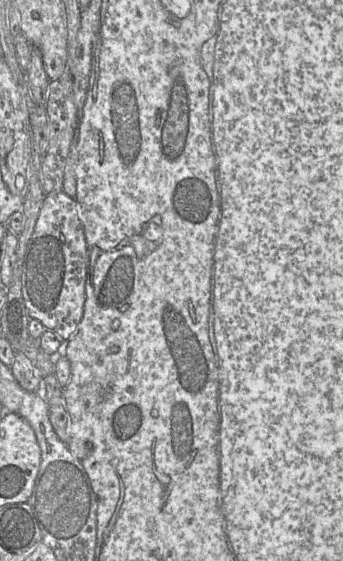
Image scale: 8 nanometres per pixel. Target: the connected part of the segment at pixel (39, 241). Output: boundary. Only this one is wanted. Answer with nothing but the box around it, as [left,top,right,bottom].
[16,190,88,340]

